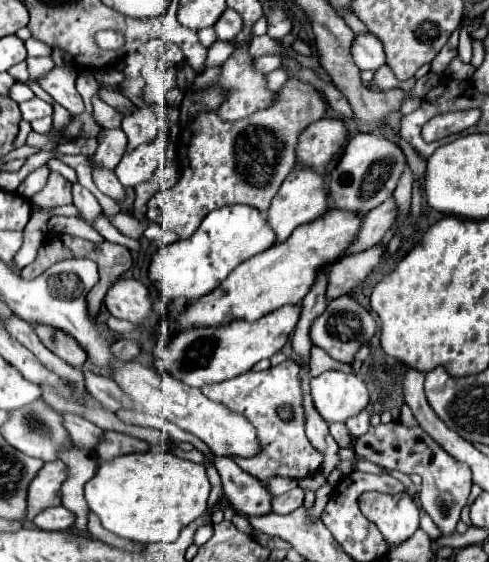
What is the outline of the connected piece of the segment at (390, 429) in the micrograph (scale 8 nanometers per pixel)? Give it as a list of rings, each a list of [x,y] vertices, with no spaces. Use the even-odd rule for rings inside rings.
[[[397,422],[379,424],[377,428],[371,426],[365,436],[357,438],[355,452],[359,460],[369,460],[373,464],[409,474],[419,474],[423,478],[421,508],[431,516],[441,536],[451,536],[455,532],[459,514],[471,492],[471,472],[465,468],[465,464],[449,458],[449,454],[429,434],[425,434],[421,428],[405,428]]]

